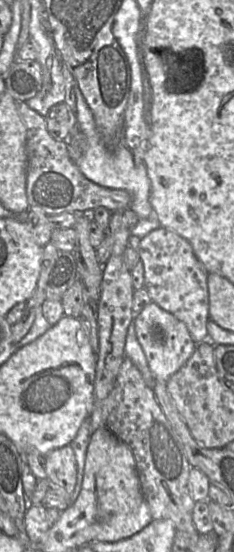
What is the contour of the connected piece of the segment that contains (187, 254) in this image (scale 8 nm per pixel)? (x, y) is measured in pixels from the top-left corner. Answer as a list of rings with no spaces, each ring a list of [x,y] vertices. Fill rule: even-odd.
[[[160,226],[137,242],[137,250],[144,265],[144,288],[153,302],[182,321],[196,343],[209,341],[209,272],[198,260],[189,241]]]

